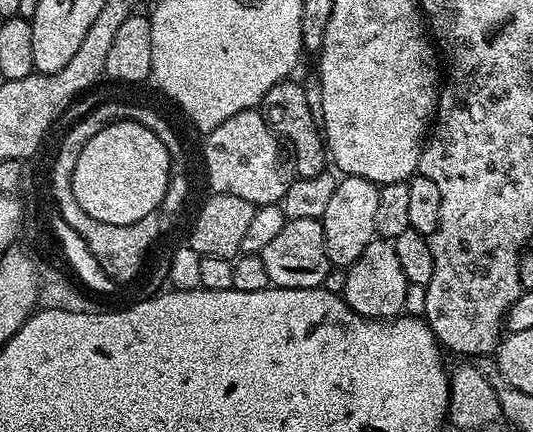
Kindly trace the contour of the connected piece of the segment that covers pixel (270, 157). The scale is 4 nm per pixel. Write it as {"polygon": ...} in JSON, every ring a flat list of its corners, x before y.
{"polygon":[[263,111,234,114,234,118,226,118,222,126,207,133,205,140,208,141,204,144,204,168,213,193,234,194,234,198,246,198,246,202,257,206,279,204,282,194,297,179,291,151,264,121]]}

